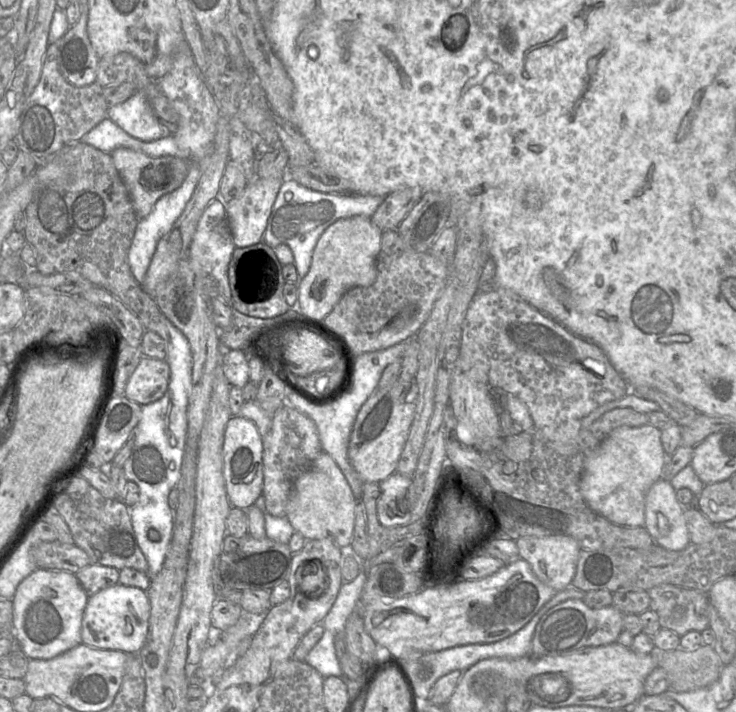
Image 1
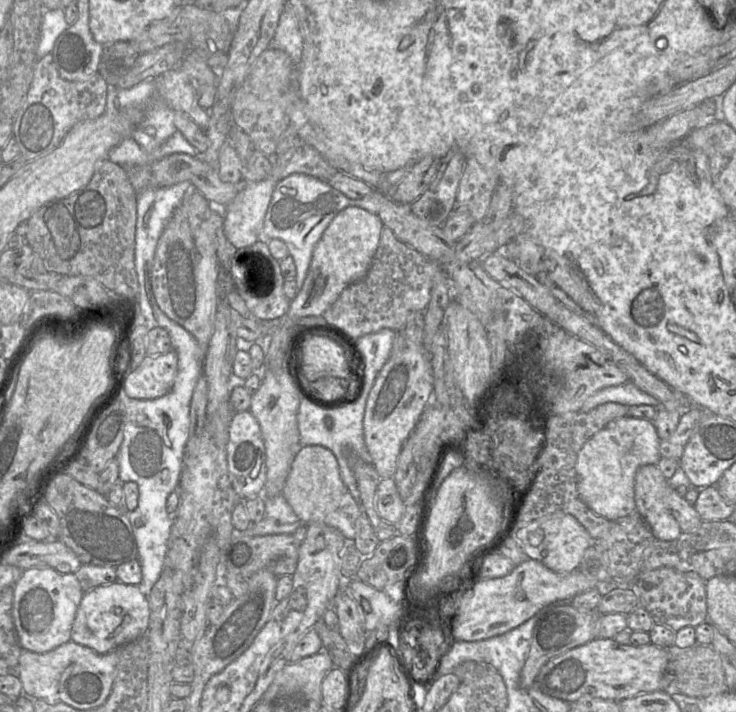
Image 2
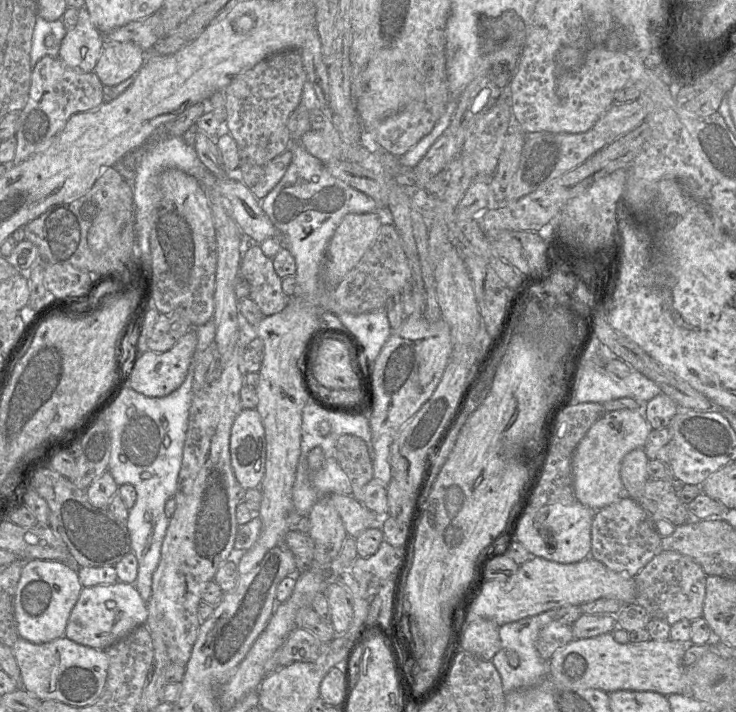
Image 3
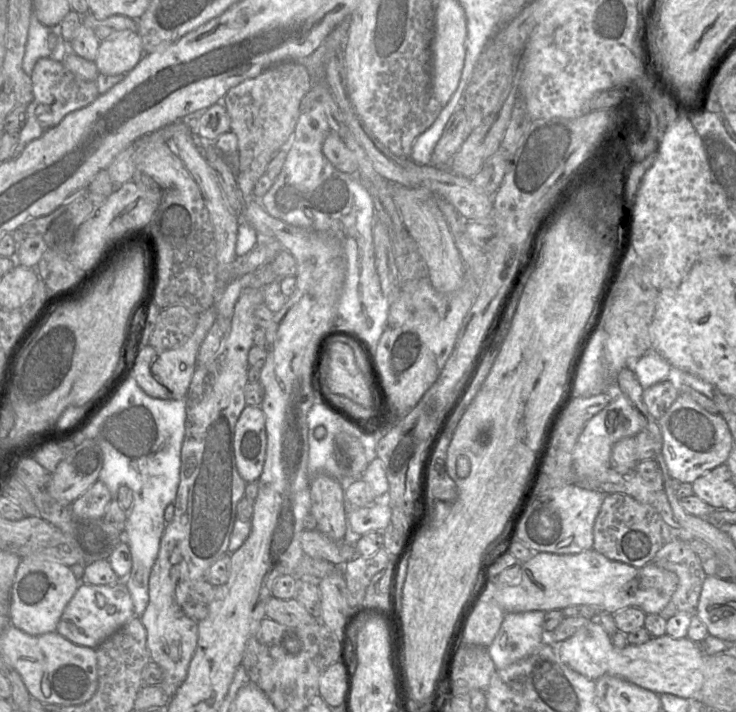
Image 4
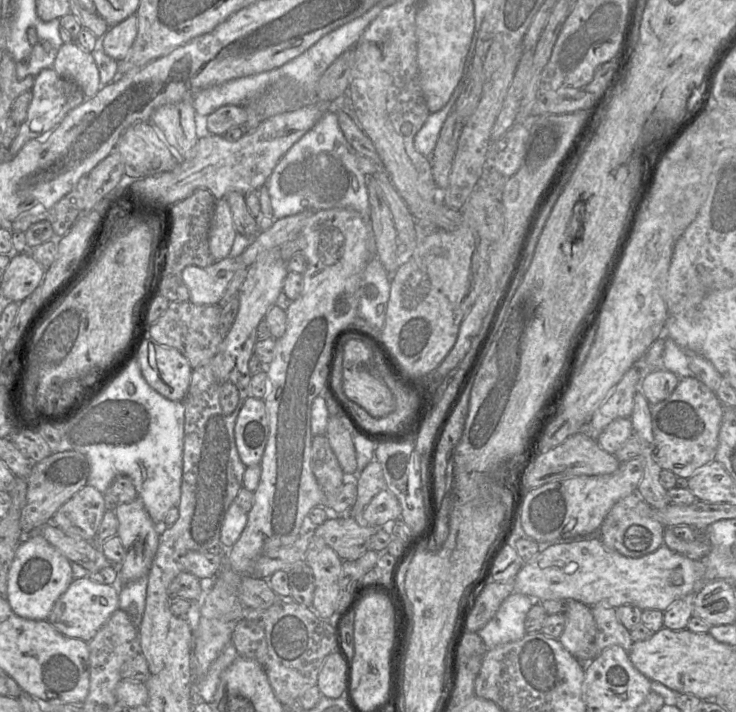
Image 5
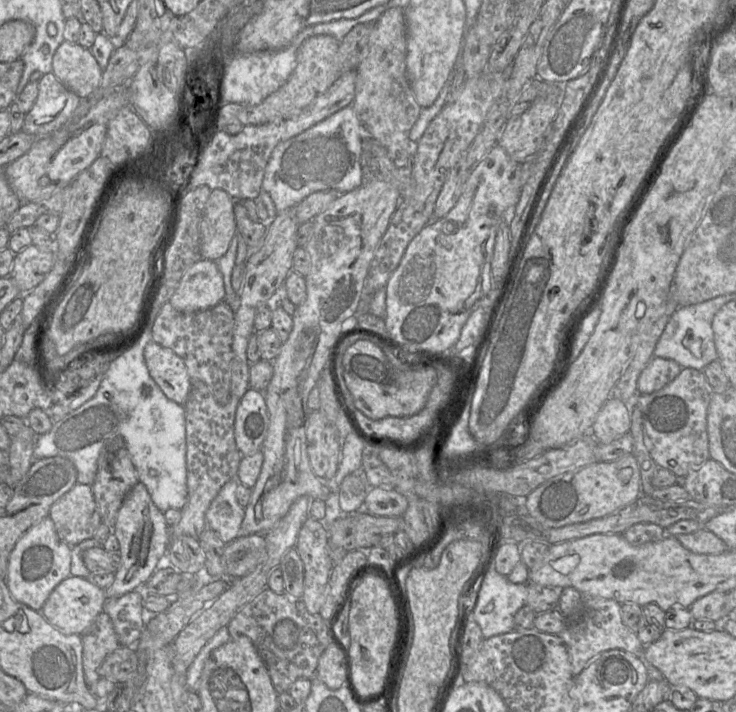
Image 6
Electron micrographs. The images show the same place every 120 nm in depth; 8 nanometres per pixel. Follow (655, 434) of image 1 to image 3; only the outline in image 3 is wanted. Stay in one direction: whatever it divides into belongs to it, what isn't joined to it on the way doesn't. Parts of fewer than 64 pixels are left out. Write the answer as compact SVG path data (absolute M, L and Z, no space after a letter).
M623 409L606 412L600 417L574 451L572 473L576 500L593 510L600 510L621 497L628 497L620 477L622 460L630 451L643 449L651 429L640 411Z

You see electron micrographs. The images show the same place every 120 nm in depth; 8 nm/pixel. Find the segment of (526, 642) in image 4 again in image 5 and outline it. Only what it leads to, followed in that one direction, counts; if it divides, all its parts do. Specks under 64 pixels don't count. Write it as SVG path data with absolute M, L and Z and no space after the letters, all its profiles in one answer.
M513 592L500 605L494 617L477 633L487 651L497 645L514 642L526 635L524 622L530 608L537 601Z

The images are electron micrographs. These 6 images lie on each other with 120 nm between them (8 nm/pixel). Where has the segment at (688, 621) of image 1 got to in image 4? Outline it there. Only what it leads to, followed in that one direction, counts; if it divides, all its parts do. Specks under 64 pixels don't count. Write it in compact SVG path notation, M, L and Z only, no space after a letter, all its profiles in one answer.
M679 538L664 545L652 560L656 566L674 572L678 576L677 589L669 603L658 613L666 621L679 612L696 614L696 608L707 577L701 561L691 547Z

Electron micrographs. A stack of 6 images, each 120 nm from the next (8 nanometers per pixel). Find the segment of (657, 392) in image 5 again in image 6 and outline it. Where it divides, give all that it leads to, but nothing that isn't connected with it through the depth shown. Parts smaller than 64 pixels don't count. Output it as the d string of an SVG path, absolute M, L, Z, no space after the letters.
M653 357L638 378L638 394L651 394L671 383L683 368L675 361Z

